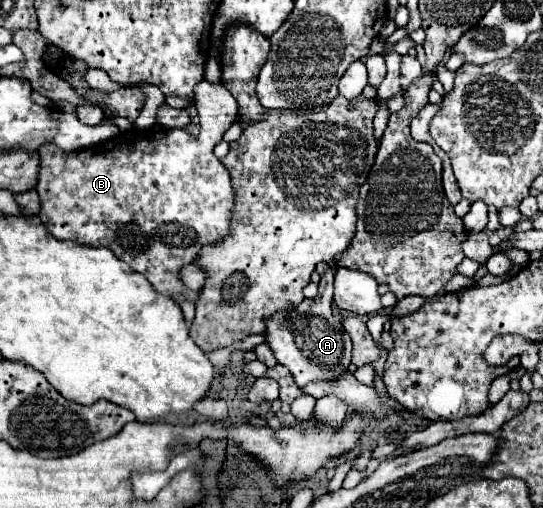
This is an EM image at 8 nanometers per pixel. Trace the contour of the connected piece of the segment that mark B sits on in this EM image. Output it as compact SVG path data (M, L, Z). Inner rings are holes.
M205 79L201 83L195 85L195 103L199 103L199 123L201 123L201 129L199 129L199 135L191 135L189 131L185 129L133 129L133 131L127 131L127 133L119 133L117 137L105 141L105 143L99 143L91 149L83 149L83 151L77 151L77 153L63 153L59 147L55 145L41 145L39 149L39 157L41 157L41 167L39 167L39 199L41 199L41 221L45 223L47 231L55 237L55 239L71 239L75 243L85 243L85 245L91 245L91 247L107 247L111 249L121 261L125 261L131 269L135 269L137 273L145 275L147 281L165 297L171 297L171 299L179 299L179 297L185 297L187 301L191 301L193 305L197 305L197 291L191 291L183 281L181 281L181 275L179 275L179 269L193 263L197 257L199 257L199 251L201 247L205 245L213 245L217 241L221 241L227 233L229 233L229 227L231 227L231 209L233 209L233 189L231 189L231 181L229 181L229 173L225 169L225 165L213 155L213 147L223 139L223 133L233 125L233 121L237 119L237 101L233 99L233 95L223 87L223 85L213 85L213 83L207 83Z

